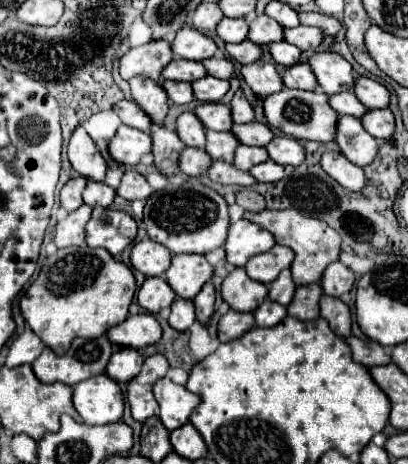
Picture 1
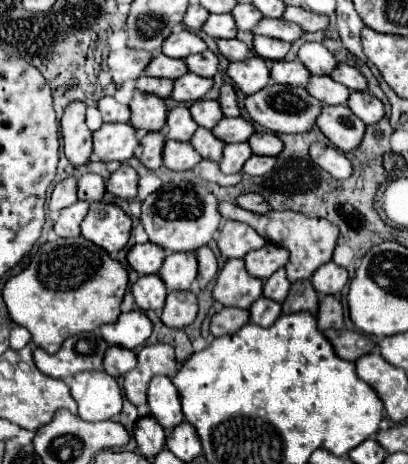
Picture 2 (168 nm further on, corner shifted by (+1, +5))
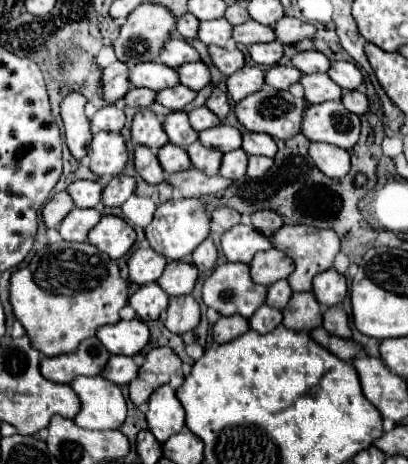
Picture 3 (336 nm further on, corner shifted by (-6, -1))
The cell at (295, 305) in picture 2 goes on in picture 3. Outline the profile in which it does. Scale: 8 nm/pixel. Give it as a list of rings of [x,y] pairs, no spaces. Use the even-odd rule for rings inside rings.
[[[295,292],[283,310],[283,324],[287,328],[311,332],[321,326],[321,304],[313,292]]]

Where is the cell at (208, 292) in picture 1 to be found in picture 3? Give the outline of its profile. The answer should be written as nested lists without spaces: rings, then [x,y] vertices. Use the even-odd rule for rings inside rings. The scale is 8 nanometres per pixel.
[[[207,238],[205,242],[201,242],[201,246],[195,248],[193,264],[199,270],[213,270],[215,268],[215,264],[217,264],[217,248],[215,248],[211,238]]]

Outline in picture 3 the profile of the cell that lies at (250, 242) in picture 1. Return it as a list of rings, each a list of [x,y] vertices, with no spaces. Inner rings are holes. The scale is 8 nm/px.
[[[237,224],[221,236],[221,248],[227,260],[249,264],[257,252],[271,248],[271,244],[251,224]]]

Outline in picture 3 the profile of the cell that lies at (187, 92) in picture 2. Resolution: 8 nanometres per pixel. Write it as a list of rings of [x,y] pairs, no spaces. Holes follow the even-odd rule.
[[[183,84],[157,92],[157,102],[169,110],[183,110],[197,96],[195,90],[187,90]]]

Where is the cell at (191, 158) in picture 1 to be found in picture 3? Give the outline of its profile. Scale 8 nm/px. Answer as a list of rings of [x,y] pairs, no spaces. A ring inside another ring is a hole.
[[[165,144],[157,152],[157,158],[167,174],[191,168],[191,158],[187,158],[187,150],[181,146],[175,146],[175,144]]]

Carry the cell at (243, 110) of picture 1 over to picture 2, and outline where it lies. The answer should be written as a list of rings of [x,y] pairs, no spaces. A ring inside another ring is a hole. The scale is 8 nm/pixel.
[[[222,84],[218,102],[220,102],[220,108],[222,108],[224,116],[240,116],[240,108],[238,108],[236,92],[234,92],[232,84]]]

